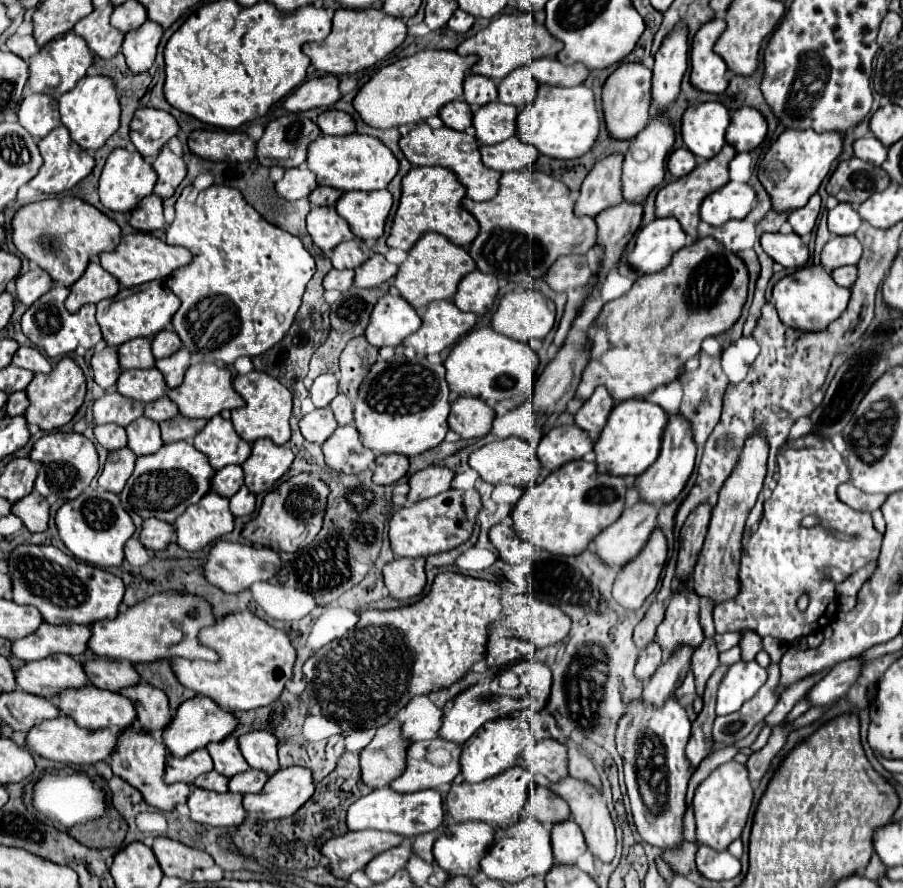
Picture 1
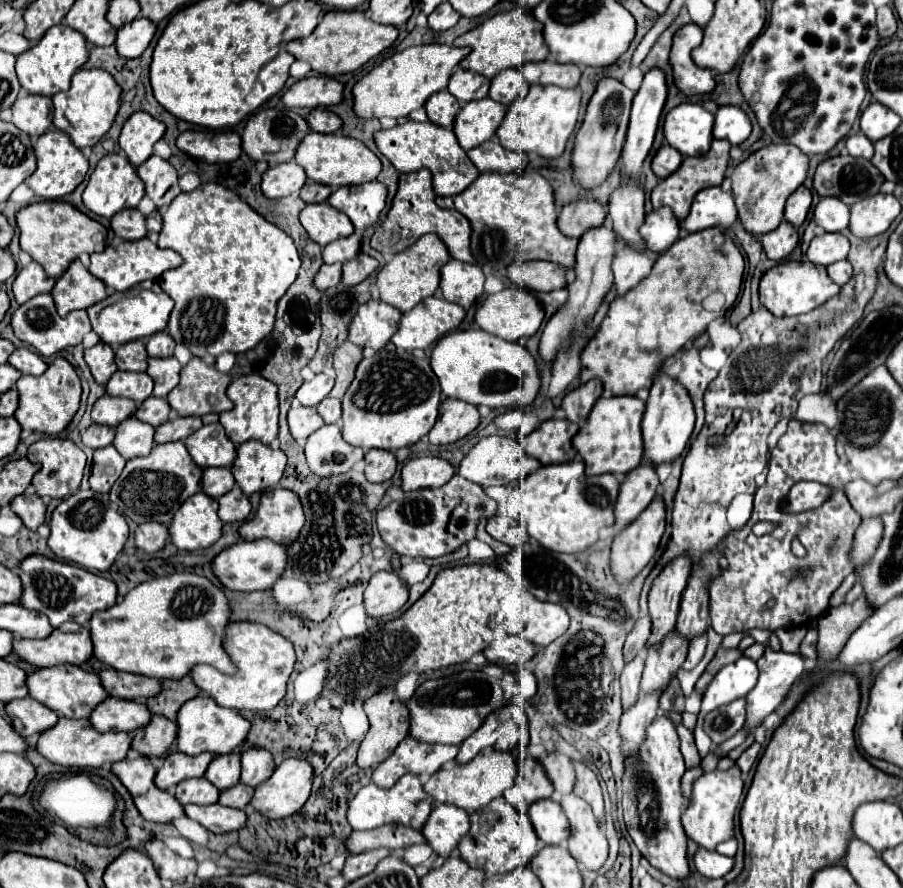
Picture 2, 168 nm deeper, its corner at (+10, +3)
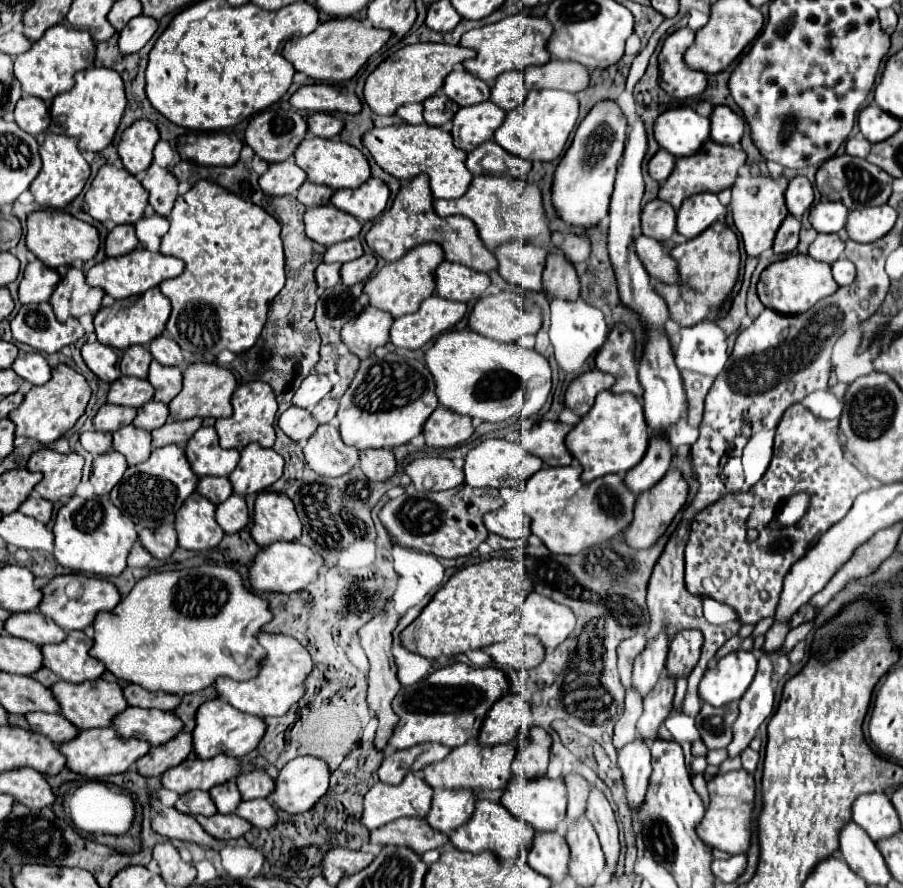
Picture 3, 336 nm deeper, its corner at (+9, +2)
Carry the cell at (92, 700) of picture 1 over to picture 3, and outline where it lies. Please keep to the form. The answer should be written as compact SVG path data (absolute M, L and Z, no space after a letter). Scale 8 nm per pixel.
M127 707L113 717L113 727L121 737L145 739L151 745L161 745L173 739L183 729L183 723L173 715L157 709Z

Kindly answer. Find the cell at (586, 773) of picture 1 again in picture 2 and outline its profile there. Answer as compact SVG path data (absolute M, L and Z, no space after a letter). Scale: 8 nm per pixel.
M574 762L574 766L576 766L574 794L584 798L592 806L594 816L598 818L598 822L604 824L604 800L602 800L602 790L600 790L596 774L582 762Z

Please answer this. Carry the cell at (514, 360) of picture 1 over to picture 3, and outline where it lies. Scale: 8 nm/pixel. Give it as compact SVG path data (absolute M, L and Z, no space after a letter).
M447 331L427 349L425 363L431 375L435 377L439 403L447 409L453 409L461 415L479 417L483 421L505 421L511 417L531 417L547 401L551 391L551 367L549 361L539 355L535 349L523 349L517 343L501 343L489 337L483 337L475 331Z

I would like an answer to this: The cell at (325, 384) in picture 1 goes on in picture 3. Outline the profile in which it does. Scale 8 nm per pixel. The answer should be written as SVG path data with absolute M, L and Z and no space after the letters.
M311 373L309 377L303 379L299 391L293 397L293 405L303 407L303 409L313 409L325 395L329 395L331 391L331 381L327 379L327 375L319 375L319 373Z

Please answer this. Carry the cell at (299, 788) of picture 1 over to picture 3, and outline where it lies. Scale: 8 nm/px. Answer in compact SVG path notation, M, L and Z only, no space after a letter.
M295 757L275 779L275 789L267 797L279 811L289 815L309 811L329 787L327 763L317 757Z

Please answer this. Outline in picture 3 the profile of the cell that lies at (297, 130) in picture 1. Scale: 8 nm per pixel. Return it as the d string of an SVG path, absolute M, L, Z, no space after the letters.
M267 109L257 113L247 129L245 143L257 157L279 163L289 159L307 135L305 119L293 109Z

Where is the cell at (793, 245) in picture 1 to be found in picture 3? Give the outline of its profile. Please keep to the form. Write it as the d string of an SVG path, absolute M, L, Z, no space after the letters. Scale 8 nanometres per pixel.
M787 215L785 223L781 223L781 227L779 227L777 235L775 235L773 251L777 255L791 253L799 243L799 229L801 229L801 223L797 219L793 219L793 215Z

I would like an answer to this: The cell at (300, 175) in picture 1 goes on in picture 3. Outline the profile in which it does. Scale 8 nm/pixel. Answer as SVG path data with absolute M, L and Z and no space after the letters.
M287 159L269 165L269 169L259 177L259 185L267 195L289 195L295 193L305 183L305 179L305 171L295 161Z

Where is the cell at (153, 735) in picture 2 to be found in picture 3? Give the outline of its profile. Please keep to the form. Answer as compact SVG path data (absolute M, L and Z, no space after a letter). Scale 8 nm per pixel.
M181 731L173 739L169 739L163 745L155 745L149 749L147 755L143 755L139 763L139 773L143 777L153 777L153 775L163 775L169 767L175 767L181 763L189 753L191 753L191 735Z

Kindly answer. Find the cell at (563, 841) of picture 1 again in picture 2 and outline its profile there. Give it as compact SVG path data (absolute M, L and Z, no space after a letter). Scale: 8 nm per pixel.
M544 798L544 802L532 802L528 806L528 818L544 844L550 846L566 844L570 836L570 824L568 818L564 816L562 806L556 800Z

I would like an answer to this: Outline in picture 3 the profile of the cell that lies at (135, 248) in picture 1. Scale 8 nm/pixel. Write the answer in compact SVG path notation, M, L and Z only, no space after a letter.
M137 247L131 253L125 253L121 257L107 257L105 261L93 265L87 271L87 283L93 287L101 287L107 295L115 299L125 299L129 295L145 293L147 289L159 285L165 279L177 277L183 273L183 261L177 257L167 257L161 253L153 253L145 247Z

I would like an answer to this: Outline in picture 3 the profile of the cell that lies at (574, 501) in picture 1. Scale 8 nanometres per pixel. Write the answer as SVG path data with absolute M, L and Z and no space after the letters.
M579 465L543 467L533 477L529 477L525 481L525 487L519 491L523 513L527 513L533 521L531 533L537 535L553 553L575 555L583 549L611 539L633 521L635 495L629 495L623 477L605 475L591 483L583 483L579 475Z

